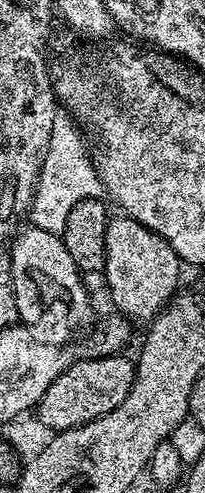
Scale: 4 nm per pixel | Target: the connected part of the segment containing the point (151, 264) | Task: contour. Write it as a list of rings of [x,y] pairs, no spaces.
[[[112,216],[107,223],[105,263],[101,277],[107,280],[111,301],[124,313],[124,318],[132,317],[135,321],[150,323],[160,311],[166,309],[180,288],[181,262],[173,247],[169,247],[169,243],[161,235],[129,216],[118,216]]]

